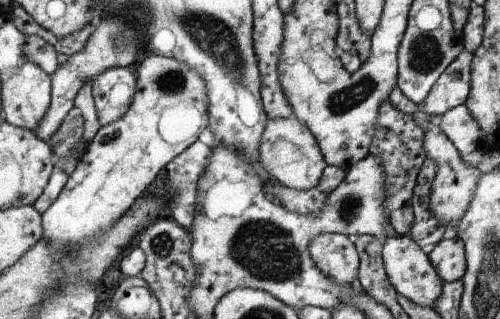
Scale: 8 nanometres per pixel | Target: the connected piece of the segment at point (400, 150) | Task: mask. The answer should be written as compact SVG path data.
M388 100L378 115L377 133L374 135L370 154L380 157L386 169L386 204L390 215L391 227L398 235L407 235L414 225L413 190L420 169L427 159L423 129L418 127L411 115L394 108Z

